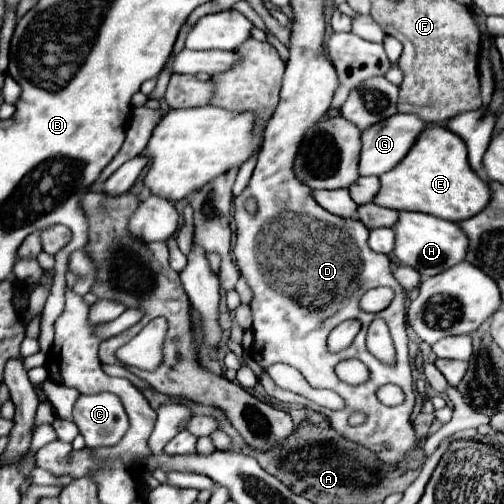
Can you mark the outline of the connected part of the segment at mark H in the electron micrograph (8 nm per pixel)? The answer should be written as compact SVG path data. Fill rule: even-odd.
M399 212L399 218L393 224L393 232L395 232L395 248L393 248L395 258L405 266L415 268L423 278L431 278L447 270L449 266L459 264L465 258L467 238L459 228L459 224L455 222L441 220L437 216L423 212Z

